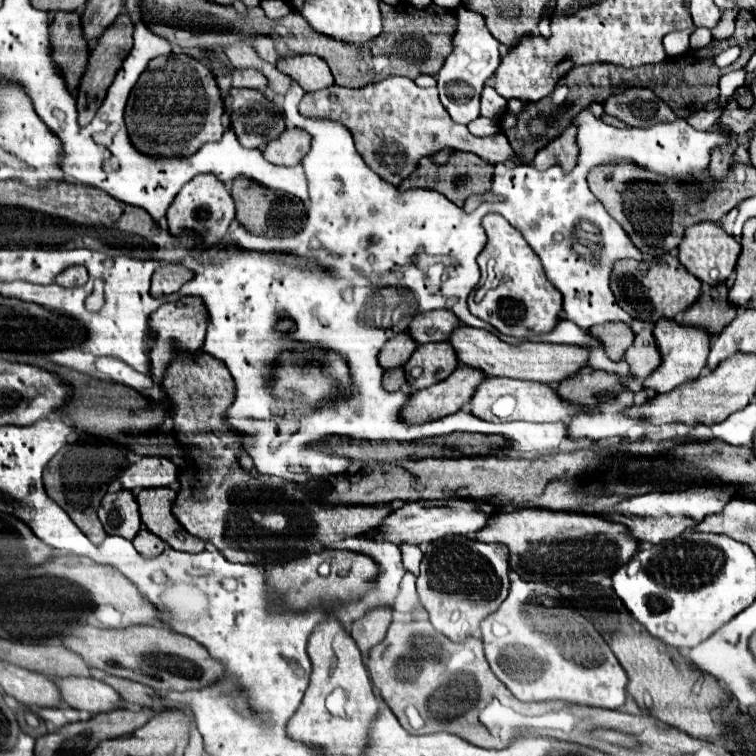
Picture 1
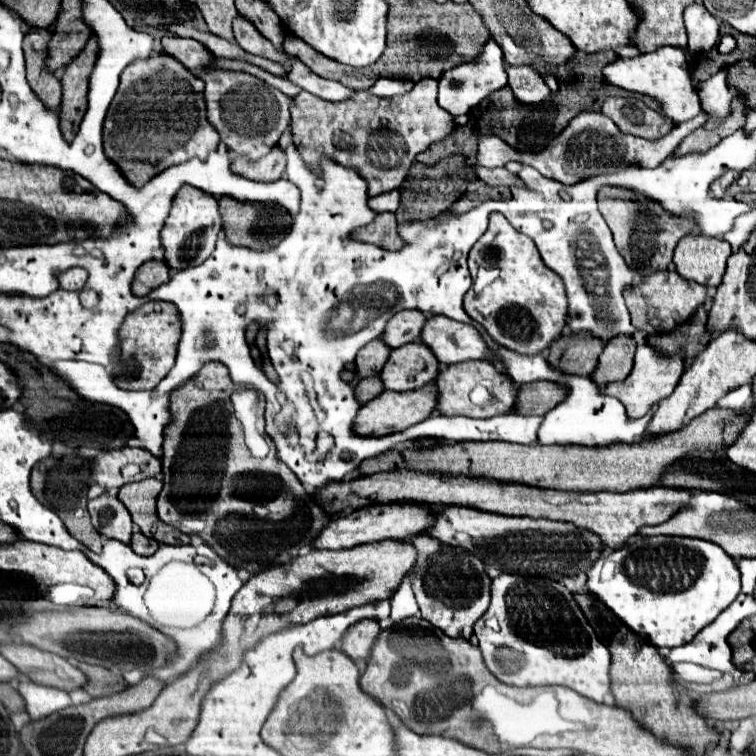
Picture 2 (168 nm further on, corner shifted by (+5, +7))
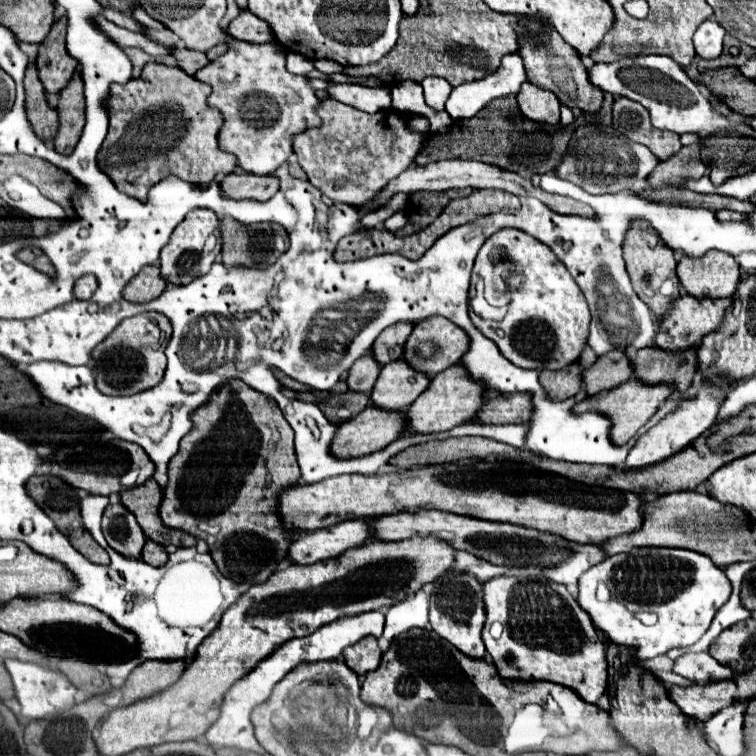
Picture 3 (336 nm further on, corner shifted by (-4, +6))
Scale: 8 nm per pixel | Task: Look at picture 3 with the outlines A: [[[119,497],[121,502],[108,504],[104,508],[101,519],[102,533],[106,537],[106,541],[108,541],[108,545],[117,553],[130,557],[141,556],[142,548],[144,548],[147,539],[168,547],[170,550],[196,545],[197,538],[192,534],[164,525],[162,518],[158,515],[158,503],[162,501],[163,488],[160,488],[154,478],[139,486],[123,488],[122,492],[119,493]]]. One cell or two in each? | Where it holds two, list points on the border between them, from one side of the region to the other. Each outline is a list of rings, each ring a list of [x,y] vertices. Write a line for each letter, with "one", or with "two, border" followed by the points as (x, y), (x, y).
A: two, border (121, 501), (135, 518), (147, 538)

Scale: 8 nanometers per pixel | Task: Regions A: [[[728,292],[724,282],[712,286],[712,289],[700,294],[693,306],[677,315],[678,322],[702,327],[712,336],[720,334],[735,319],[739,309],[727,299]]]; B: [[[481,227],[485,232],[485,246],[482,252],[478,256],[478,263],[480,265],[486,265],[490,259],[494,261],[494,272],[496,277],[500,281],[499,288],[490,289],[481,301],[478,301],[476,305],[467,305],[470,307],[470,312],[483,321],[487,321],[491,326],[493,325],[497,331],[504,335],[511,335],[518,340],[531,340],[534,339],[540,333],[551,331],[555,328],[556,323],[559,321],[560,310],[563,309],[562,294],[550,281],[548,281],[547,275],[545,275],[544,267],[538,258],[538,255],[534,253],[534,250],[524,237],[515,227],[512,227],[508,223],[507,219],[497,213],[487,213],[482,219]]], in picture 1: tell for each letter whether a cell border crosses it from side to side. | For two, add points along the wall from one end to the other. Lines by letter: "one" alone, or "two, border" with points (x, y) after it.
A: one
B: one

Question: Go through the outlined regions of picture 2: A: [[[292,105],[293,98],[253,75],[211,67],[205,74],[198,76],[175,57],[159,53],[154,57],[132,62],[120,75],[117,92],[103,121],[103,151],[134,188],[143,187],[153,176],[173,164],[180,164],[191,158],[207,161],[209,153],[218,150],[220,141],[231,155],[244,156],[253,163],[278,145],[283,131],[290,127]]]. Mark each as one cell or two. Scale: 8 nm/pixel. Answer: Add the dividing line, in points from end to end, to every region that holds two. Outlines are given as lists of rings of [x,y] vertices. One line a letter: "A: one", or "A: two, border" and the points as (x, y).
A: two, border (197, 77), (204, 83), (202, 96), (205, 102), (206, 120), (218, 134), (220, 140)

